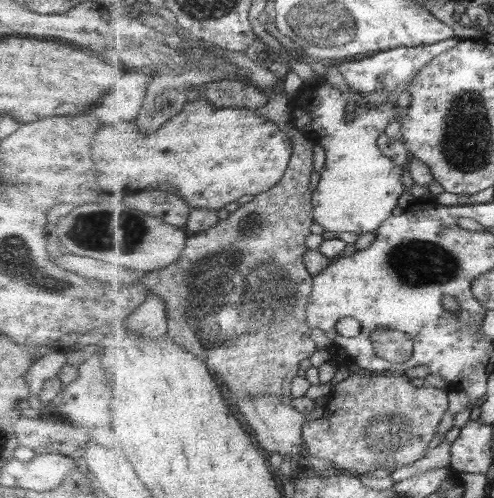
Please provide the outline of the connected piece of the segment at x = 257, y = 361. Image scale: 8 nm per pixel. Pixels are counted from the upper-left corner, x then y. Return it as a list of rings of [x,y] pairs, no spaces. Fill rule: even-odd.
[[[277,93],[277,94],[273,94],[273,96],[272,96],[272,97],[271,97],[271,98],[270,98],[270,99],[269,99],[269,101],[268,101],[268,103],[267,103],[267,104],[266,104],[266,105],[265,105],[265,106],[263,106],[263,108],[259,108],[259,109],[257,109],[257,111],[259,111],[259,113],[261,113],[261,115],[263,115],[263,117],[267,117],[267,119],[271,119],[271,121],[273,121],[273,122],[275,122],[275,123],[277,123],[277,125],[279,125],[279,127],[281,127],[281,129],[283,129],[283,130],[285,130],[285,133],[287,133],[287,134],[289,134],[289,137],[291,137],[291,141],[293,141],[293,154],[292,154],[292,158],[291,158],[291,161],[290,161],[290,162],[289,162],[289,167],[288,167],[288,170],[287,170],[287,171],[286,171],[286,174],[285,174],[285,175],[284,175],[284,178],[283,178],[283,179],[282,179],[282,180],[281,180],[281,181],[279,181],[279,182],[278,182],[278,184],[277,184],[277,185],[275,185],[275,186],[273,186],[273,188],[272,188],[272,189],[269,189],[269,190],[268,190],[268,191],[267,191],[267,192],[264,192],[264,193],[263,193],[263,194],[260,194],[260,195],[257,195],[257,196],[255,196],[255,197],[254,197],[254,198],[253,198],[253,200],[251,200],[251,201],[249,201],[249,202],[247,202],[247,203],[245,203],[245,204],[243,204],[243,205],[240,205],[240,206],[239,206],[239,207],[238,207],[238,209],[237,209],[237,210],[235,210],[235,211],[233,211],[233,212],[232,212],[232,213],[230,213],[230,214],[229,214],[229,216],[228,216],[228,217],[227,217],[227,218],[225,218],[225,219],[221,219],[221,220],[220,220],[220,221],[219,221],[219,223],[217,223],[217,226],[213,226],[213,228],[209,228],[209,230],[205,230],[205,231],[203,231],[203,232],[201,232],[201,233],[195,233],[195,234],[192,234],[192,233],[191,233],[191,234],[189,234],[189,236],[188,236],[188,242],[187,242],[187,245],[186,245],[186,247],[185,247],[185,250],[184,250],[184,252],[183,252],[183,259],[182,259],[182,260],[177,260],[177,262],[175,262],[175,263],[173,263],[173,264],[172,264],[172,265],[169,265],[169,266],[167,266],[167,267],[165,267],[165,268],[162,268],[162,269],[161,269],[161,270],[154,270],[154,271],[151,271],[151,272],[148,272],[148,273],[146,273],[146,274],[143,274],[143,276],[142,276],[142,282],[143,282],[143,283],[144,283],[144,284],[145,284],[145,285],[146,285],[146,286],[147,286],[147,287],[148,287],[148,288],[149,288],[149,289],[150,289],[150,292],[153,292],[153,294],[157,294],[157,296],[161,296],[161,298],[163,298],[163,300],[165,300],[165,302],[167,302],[167,316],[168,316],[168,320],[169,320],[169,328],[168,328],[168,334],[167,334],[167,335],[168,335],[168,336],[171,336],[171,338],[173,338],[173,340],[175,340],[175,342],[177,342],[177,344],[181,344],[181,346],[183,346],[183,330],[185,330],[185,322],[187,322],[187,324],[191,324],[191,326],[193,326],[193,330],[195,330],[195,334],[197,334],[197,336],[195,336],[195,340],[193,340],[193,338],[191,338],[191,336],[193,336],[193,334],[191,334],[191,332],[189,332],[189,346],[183,346],[183,348],[185,348],[185,350],[189,350],[189,352],[197,352],[197,354],[201,354],[201,358],[203,358],[203,361],[204,361],[204,362],[209,362],[209,366],[208,366],[208,368],[211,368],[211,369],[212,369],[212,370],[215,370],[215,373],[217,373],[217,372],[219,372],[219,375],[220,375],[220,377],[221,377],[221,379],[222,379],[222,380],[225,380],[225,382],[224,382],[224,383],[225,383],[225,384],[226,384],[226,385],[227,385],[227,389],[228,389],[228,390],[229,390],[229,391],[230,391],[230,392],[231,392],[231,393],[232,393],[232,395],[234,395],[234,394],[237,394],[237,395],[238,395],[238,396],[240,396],[240,397],[242,397],[242,396],[249,396],[249,395],[253,395],[253,396],[257,396],[257,395],[259,395],[259,394],[273,394],[273,395],[274,395],[274,396],[288,396],[288,399],[290,399],[290,398],[293,398],[293,396],[292,396],[292,393],[291,393],[291,392],[290,392],[290,391],[291,391],[291,390],[292,390],[292,383],[293,383],[293,380],[294,380],[294,379],[295,379],[295,378],[296,378],[296,377],[297,377],[297,370],[299,370],[299,366],[301,366],[301,362],[303,362],[303,360],[307,360],[307,358],[308,358],[308,359],[310,359],[310,358],[311,358],[311,357],[312,357],[312,356],[313,356],[313,355],[314,355],[314,354],[315,354],[315,353],[316,353],[316,352],[317,352],[317,351],[318,351],[318,350],[319,350],[319,348],[318,348],[318,349],[317,349],[317,344],[316,344],[316,343],[315,343],[315,342],[314,342],[314,341],[313,341],[313,340],[311,340],[311,336],[309,336],[309,332],[311,332],[311,326],[309,326],[309,322],[307,322],[307,316],[308,316],[308,304],[309,304],[309,299],[311,299],[311,293],[312,293],[312,292],[313,292],[313,285],[314,285],[314,279],[315,279],[315,277],[314,277],[314,276],[313,276],[313,274],[311,274],[311,273],[310,273],[310,272],[309,272],[309,271],[308,271],[308,266],[307,266],[307,265],[306,265],[306,264],[305,264],[305,261],[304,261],[304,254],[305,254],[305,253],[306,253],[306,252],[307,252],[307,251],[308,251],[308,250],[309,250],[309,248],[307,248],[307,246],[305,246],[305,238],[307,238],[307,236],[309,236],[309,234],[311,234],[311,233],[313,233],[313,232],[312,232],[312,226],[313,226],[313,225],[314,225],[314,224],[315,224],[315,222],[316,222],[316,220],[315,220],[315,218],[314,218],[314,214],[313,214],[313,200],[312,200],[312,195],[313,195],[313,194],[314,194],[314,191],[311,191],[311,188],[309,188],[309,184],[311,184],[311,173],[312,173],[312,172],[313,172],[313,171],[312,171],[312,169],[313,169],[313,162],[315,162],[315,158],[313,158],[313,144],[314,144],[314,143],[315,143],[315,142],[314,142],[314,141],[311,141],[311,140],[310,140],[310,139],[308,139],[308,138],[307,138],[307,136],[305,136],[305,134],[304,134],[304,133],[303,133],[303,132],[301,132],[301,130],[299,130],[299,129],[298,129],[298,128],[297,128],[297,127],[295,127],[295,126],[294,126],[294,124],[293,124],[293,123],[292,123],[292,121],[293,121],[293,120],[292,120],[292,116],[291,116],[291,112],[292,112],[292,110],[291,110],[291,105],[290,105],[290,102],[289,102],[289,96],[287,96],[287,95],[286,95],[286,94],[285,94],[285,93]],[[227,306],[229,306],[229,344],[225,344],[225,338],[221,338],[221,336],[217,336],[217,328],[219,328],[219,326],[217,326],[217,324],[215,324],[215,322],[213,322],[213,320],[215,320],[215,316],[217,316],[217,312],[219,312],[219,310],[223,310],[223,308],[227,308]]]

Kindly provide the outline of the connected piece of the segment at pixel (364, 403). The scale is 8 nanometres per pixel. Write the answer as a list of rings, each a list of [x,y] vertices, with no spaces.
[[[355,366],[348,368],[351,374],[331,390],[322,417],[305,422],[301,428],[307,456],[329,460],[338,472],[360,476],[377,468],[394,470],[412,465],[429,454],[427,446],[451,406],[450,392],[413,386],[400,372],[377,376]]]

